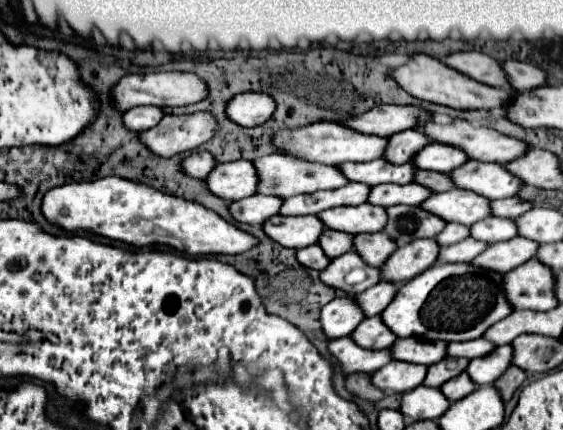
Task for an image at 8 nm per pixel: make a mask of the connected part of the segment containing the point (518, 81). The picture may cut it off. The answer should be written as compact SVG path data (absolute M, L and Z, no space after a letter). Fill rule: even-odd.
M503 61L501 69L507 75L507 81L511 85L511 89L515 91L523 91L523 89L535 89L539 85L545 85L545 71L541 71L535 65L529 63L521 63L521 61Z

